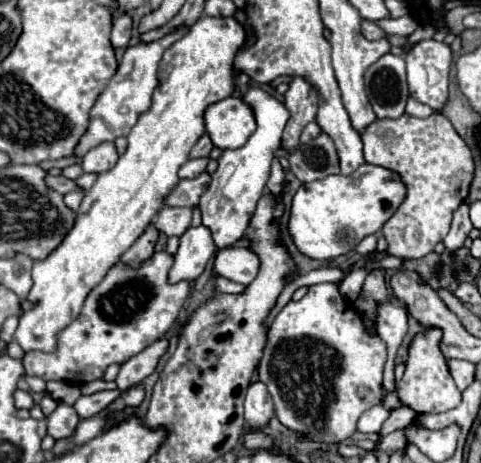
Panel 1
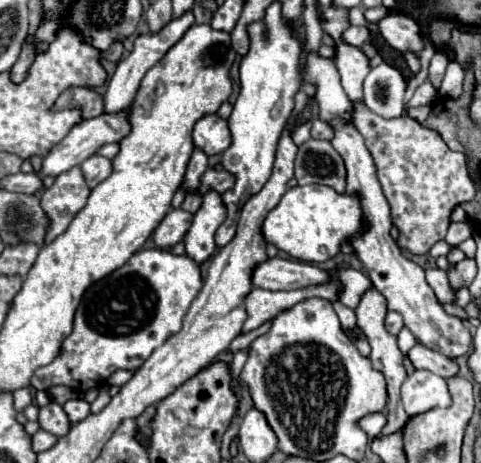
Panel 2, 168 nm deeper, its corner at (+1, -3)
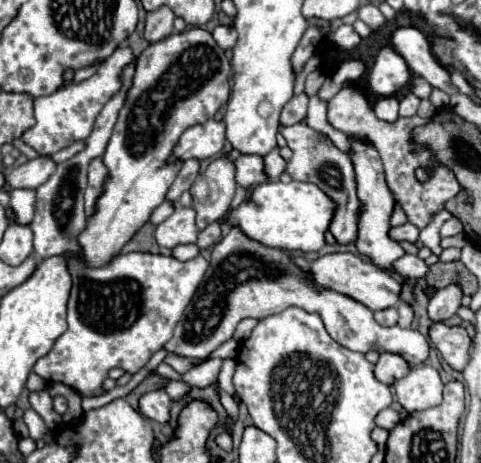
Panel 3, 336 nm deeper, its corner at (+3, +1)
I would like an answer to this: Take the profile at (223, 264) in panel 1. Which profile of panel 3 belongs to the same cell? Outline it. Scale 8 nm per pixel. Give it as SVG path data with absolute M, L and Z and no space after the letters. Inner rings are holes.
M332 253L332 255L324 255L318 257L312 263L312 273L314 273L314 281L322 287L334 289L342 295L348 295L360 303L364 303L368 309L372 311L380 311L380 309L388 309L388 307L396 307L400 301L400 293L402 293L402 285L396 281L396 277L386 271L376 267L374 263L354 255L354 253Z

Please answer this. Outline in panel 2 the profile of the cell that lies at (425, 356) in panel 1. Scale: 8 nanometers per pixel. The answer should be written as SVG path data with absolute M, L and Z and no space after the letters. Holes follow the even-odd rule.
M422 369L406 377L406 381L402 383L400 399L404 411L410 417L426 413L434 407L450 407L450 391L446 379Z

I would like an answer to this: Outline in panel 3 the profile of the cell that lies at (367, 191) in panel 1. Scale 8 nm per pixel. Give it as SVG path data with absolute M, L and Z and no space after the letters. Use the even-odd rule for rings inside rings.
M276 179L256 185L248 201L244 199L228 213L226 223L238 227L244 235L268 247L286 251L318 251L324 245L324 233L328 231L334 209L336 207L332 199L324 195L314 183L282 183Z

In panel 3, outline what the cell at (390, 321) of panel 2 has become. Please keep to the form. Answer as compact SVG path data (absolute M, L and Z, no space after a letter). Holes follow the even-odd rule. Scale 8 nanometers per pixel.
M390 307L390 309L382 309L382 311L376 311L374 317L376 317L376 321L378 321L380 325L384 325L384 327L392 327L392 325L398 323L398 311L392 309L392 307Z

